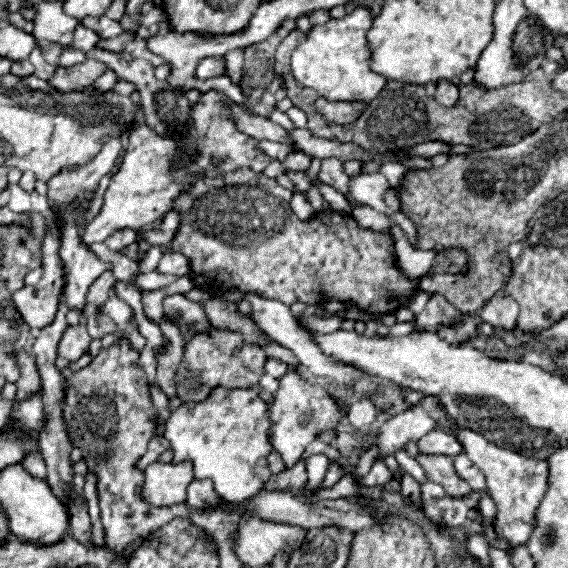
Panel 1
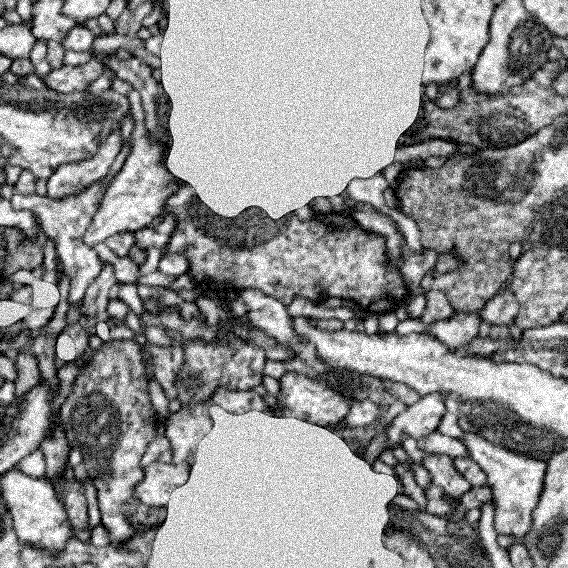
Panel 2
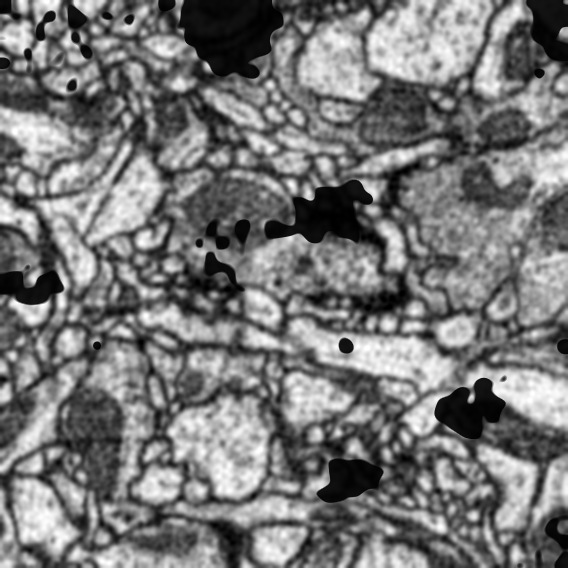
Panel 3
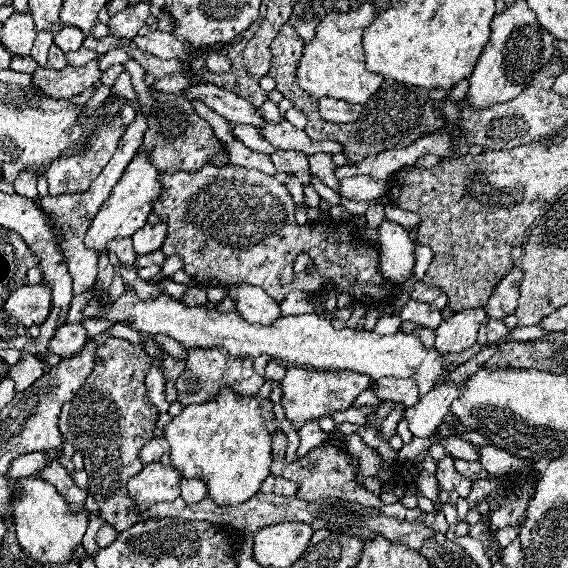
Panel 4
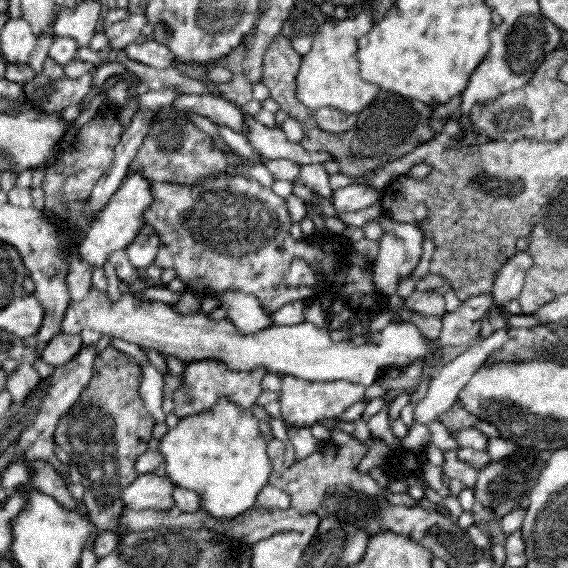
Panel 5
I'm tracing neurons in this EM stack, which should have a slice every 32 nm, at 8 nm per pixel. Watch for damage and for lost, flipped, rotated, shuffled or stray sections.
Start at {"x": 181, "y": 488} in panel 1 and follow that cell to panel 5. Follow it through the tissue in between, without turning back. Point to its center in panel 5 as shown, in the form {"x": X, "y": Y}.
{"x": 149, "y": 492}

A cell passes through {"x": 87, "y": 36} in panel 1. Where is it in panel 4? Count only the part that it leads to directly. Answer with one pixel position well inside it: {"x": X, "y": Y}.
{"x": 71, "y": 39}

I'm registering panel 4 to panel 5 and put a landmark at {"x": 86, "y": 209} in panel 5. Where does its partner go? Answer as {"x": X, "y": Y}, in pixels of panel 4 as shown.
{"x": 90, "y": 198}

